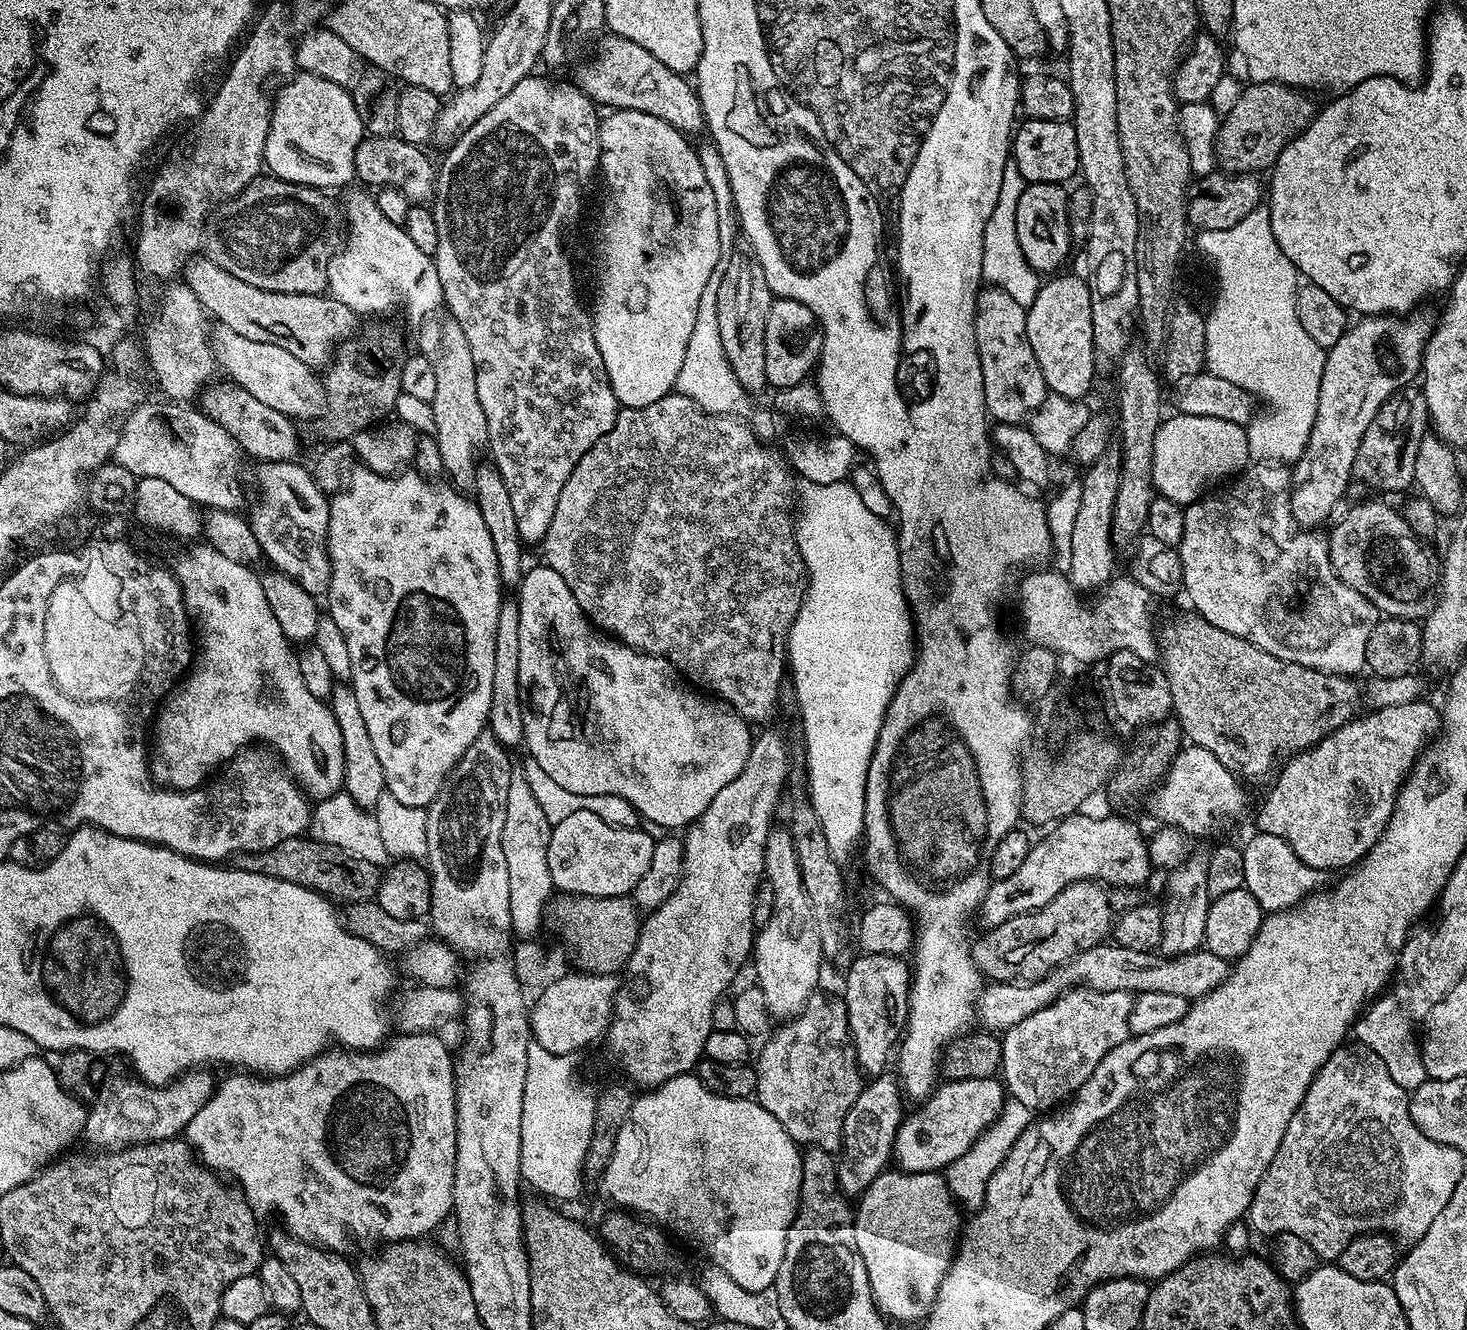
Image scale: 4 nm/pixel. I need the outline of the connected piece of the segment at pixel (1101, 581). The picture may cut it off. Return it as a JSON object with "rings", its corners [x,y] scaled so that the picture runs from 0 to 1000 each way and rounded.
{"rings":[[[754,339],[751,344],[741,350],[740,355],[742,356],[738,356],[737,360],[738,376],[730,404],[729,427],[727,432],[731,441],[739,447],[752,443],[759,433],[758,423],[762,415],[758,406],[758,387],[760,375],[762,374],[763,349],[763,339]]]}

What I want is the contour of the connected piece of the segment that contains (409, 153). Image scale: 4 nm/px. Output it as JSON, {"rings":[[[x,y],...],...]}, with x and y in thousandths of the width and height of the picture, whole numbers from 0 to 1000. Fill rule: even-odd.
{"rings":[[[270,101],[266,102],[249,102],[244,113],[241,113],[241,128],[243,135],[254,143],[273,141],[279,154],[291,154],[297,147],[298,124],[294,124],[290,112],[286,108],[273,105]]]}

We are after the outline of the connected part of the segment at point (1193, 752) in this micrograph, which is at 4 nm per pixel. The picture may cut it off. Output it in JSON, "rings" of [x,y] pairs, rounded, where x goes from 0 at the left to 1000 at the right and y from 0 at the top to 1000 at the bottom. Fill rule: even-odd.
{"rings":[[[810,559],[805,562],[804,565],[799,571],[796,580],[793,586],[787,590],[782,596],[783,611],[791,620],[796,620],[799,623],[804,623],[808,629],[822,629],[825,626],[829,626],[832,623],[831,617],[834,617],[836,614],[843,614],[848,608],[848,592],[849,590],[825,564],[819,564],[816,559]]]}

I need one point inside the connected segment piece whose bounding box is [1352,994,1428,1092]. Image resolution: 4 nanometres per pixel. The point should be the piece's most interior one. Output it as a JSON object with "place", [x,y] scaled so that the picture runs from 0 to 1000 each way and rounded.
{"place":[943,772]}

